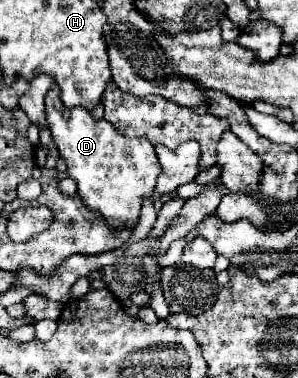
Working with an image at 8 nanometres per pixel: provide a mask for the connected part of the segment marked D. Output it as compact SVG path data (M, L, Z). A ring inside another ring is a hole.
M55 85L45 99L47 123L57 143L59 155L67 163L67 175L77 183L77 195L95 213L103 215L111 229L131 229L139 221L143 199L153 197L159 161L153 145L147 139L129 139L107 121L95 121L83 107L65 109L59 99L59 87Z

